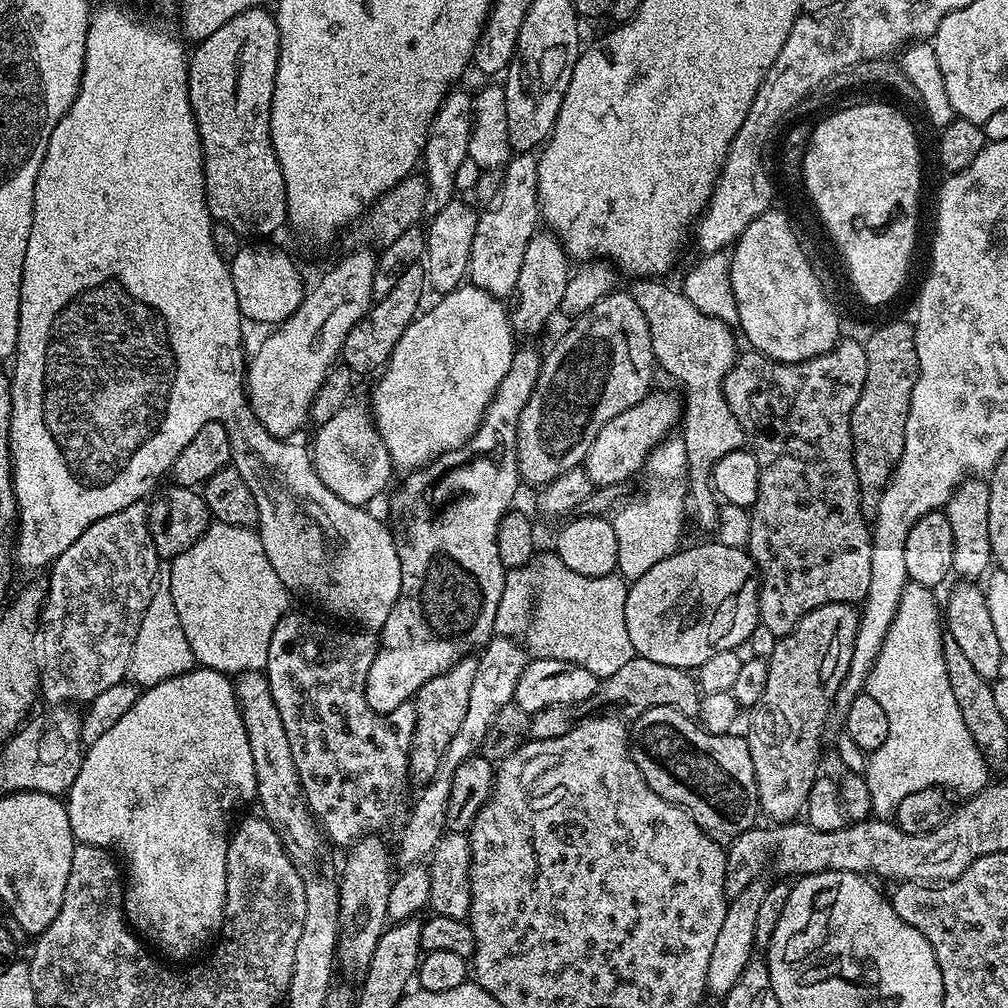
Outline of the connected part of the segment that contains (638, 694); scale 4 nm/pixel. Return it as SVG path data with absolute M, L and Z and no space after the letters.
M633 655L626 666L603 677L597 683L594 694L581 704L559 704L546 710L531 713L528 722L528 736L534 740L562 738L562 734L570 734L574 726L591 716L611 716L635 718L646 714L646 710L654 710L654 706L670 706L674 710L682 710L682 714L696 718L700 715L702 693L697 685L695 675L691 671L674 666L662 666L662 662L650 662L650 658Z

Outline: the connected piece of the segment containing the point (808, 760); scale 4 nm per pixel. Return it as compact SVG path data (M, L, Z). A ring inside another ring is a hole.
M827 604L826 606L818 606L814 610L810 610L810 614L806 614L801 618L801 620L798 622L798 626L791 632L790 634L786 634L785 636L779 637L777 639L776 645L774 646L774 652L770 654L770 656L767 658L768 662L768 674L766 676L766 694L762 694L762 698L758 698L758 702L754 707L751 708L750 710L750 715L752 716L748 720L748 732L746 731L746 739L748 742L748 745L750 746L750 758L754 762L754 774L756 775L756 781L758 782L758 794L760 795L760 810L761 813L766 817L767 815L769 816L770 819L769 821L775 822L776 824L787 824L789 822L795 821L797 819L796 816L805 811L808 807L808 795L810 794L810 790L812 789L812 784L815 782L816 777L818 775L818 769L816 767L819 766L820 764L820 743L823 742L824 740L824 727L827 726L828 724L828 715L833 715L834 712L834 705L836 702L836 695L838 694L838 690L842 686L842 682L846 678L846 674L850 670L850 658L854 654L854 638L858 634L858 626L860 625L860 612L857 611L855 607L851 604Z

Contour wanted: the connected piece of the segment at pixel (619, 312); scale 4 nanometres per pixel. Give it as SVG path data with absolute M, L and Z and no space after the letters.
M617 290L608 296L603 296L601 300L595 302L586 310L584 316L580 316L571 321L568 333L549 350L548 356L543 357L540 366L540 377L534 386L534 390L530 394L530 402L526 402L526 406L522 406L522 414L518 418L518 426L516 427L516 461L518 462L518 470L520 471L520 479L525 485L536 484L535 486L543 486L558 478L559 475L566 473L571 468L581 467L586 458L586 454L590 450L590 446L594 442L594 438L598 438L598 430L602 430L602 426L606 426L606 422L610 422L610 418L614 418L618 414L622 414L626 410L630 410L630 406L634 406L638 402L642 402L642 398L653 391L652 370L657 367L654 351L651 350L649 323L642 314L642 309L635 302L631 291Z

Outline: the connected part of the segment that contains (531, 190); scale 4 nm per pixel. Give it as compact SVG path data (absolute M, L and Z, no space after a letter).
M532 152L513 155L503 167L502 173L501 189L477 218L477 229L470 248L467 279L492 296L508 298L515 293L518 270L522 270L522 258L526 255L526 246L530 238L536 235L538 225L541 223L540 203L538 202L538 159Z

